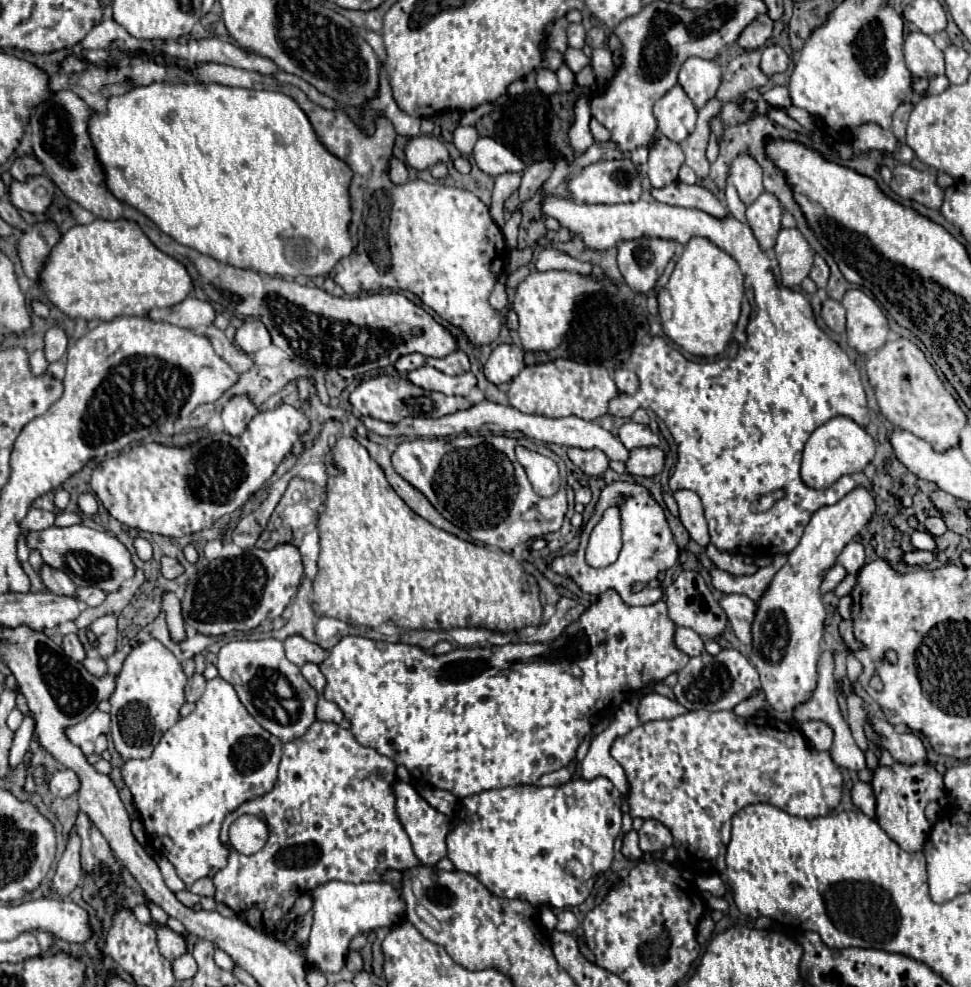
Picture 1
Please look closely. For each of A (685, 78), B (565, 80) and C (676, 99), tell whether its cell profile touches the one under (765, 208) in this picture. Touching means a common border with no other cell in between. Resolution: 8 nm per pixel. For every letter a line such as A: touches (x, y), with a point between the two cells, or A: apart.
A: apart
B: apart
C: apart

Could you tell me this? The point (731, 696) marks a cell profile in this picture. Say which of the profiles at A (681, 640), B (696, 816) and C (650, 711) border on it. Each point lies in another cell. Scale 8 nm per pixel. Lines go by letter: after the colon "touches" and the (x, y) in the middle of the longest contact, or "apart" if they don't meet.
A: touches (697, 656)
B: touches (710, 710)
C: touches (681, 705)

